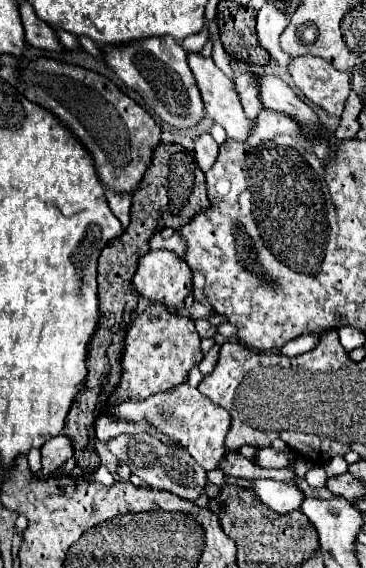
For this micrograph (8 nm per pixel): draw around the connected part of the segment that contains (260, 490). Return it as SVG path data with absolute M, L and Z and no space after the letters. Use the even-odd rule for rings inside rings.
M255 480L253 492L263 500L271 510L287 514L299 510L301 502L305 500L303 492L295 484L277 482L277 480Z

